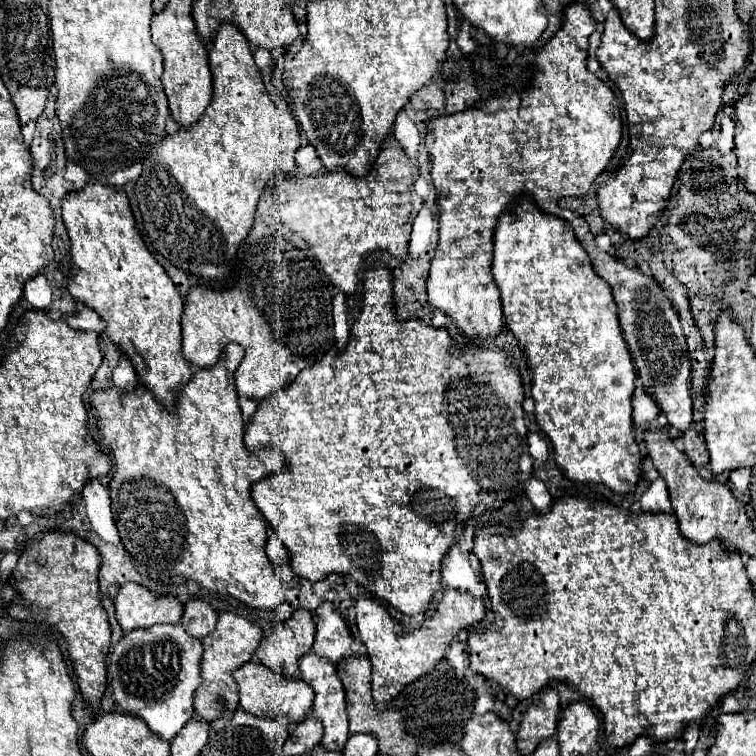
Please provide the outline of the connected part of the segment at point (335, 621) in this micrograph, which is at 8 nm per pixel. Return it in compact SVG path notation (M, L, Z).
M324 602L316 610L318 624L316 624L316 642L312 652L318 658L326 658L332 664L352 654L352 636L350 630L340 616L340 612L334 608L334 604Z

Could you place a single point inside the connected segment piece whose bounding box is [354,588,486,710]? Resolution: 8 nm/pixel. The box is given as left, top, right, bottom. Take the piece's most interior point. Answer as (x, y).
(398, 658)

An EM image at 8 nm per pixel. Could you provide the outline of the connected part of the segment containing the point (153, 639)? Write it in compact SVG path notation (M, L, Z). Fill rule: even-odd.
M158 624L148 630L140 628L124 634L108 660L116 706L144 720L156 736L170 742L194 716L192 696L202 682L200 658L200 640L188 636L182 624Z

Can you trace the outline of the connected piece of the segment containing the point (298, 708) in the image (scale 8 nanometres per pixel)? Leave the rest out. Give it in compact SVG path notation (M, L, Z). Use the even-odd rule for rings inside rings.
M246 662L246 666L240 666L234 672L234 680L238 682L240 688L240 706L254 716L262 716L262 718L284 716L290 722L290 726L296 726L298 722L310 716L314 692L300 678L284 678L280 674L276 676L274 670L266 668L260 662Z

